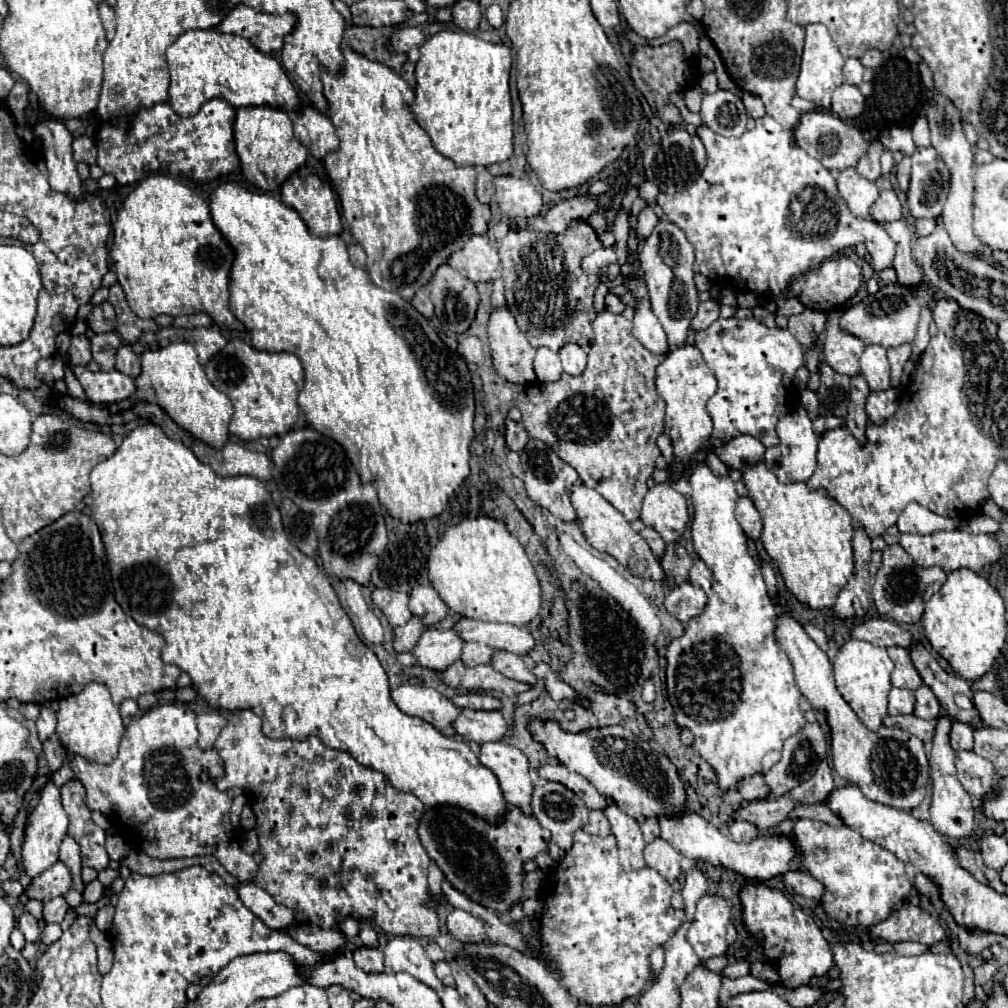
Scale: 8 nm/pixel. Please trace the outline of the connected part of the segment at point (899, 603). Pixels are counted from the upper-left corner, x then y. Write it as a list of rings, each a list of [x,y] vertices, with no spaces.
[[[891,544],[891,546],[885,546],[885,550],[883,550],[883,564],[875,576],[875,584],[871,590],[873,602],[883,616],[893,618],[899,624],[915,624],[923,616],[927,598],[931,598],[943,586],[945,578],[947,578],[947,574],[941,568],[915,566],[911,556],[899,544]]]

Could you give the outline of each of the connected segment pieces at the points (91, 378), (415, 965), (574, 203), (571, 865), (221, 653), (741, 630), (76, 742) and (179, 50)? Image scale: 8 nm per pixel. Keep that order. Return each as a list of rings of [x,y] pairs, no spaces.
[[[65,360],[65,366],[69,366],[75,374],[75,378],[81,382],[85,394],[91,402],[103,404],[103,402],[121,402],[135,392],[135,380],[119,370],[111,372],[89,372],[85,366],[73,366],[69,360]]]
[[[391,936],[385,946],[385,972],[407,972],[419,982],[431,986],[435,992],[443,992],[441,980],[433,972],[433,962],[425,954],[423,946],[409,936]]]
[[[577,196],[577,198],[569,198],[569,200],[555,204],[547,212],[529,220],[527,226],[531,230],[539,230],[539,232],[561,234],[571,220],[587,220],[589,214],[595,210],[597,210],[595,200],[591,200],[587,196]]]
[[[585,830],[573,834],[573,846],[561,860],[555,872],[555,882],[543,890],[543,912],[539,916],[541,938],[551,956],[559,962],[559,982],[573,1000],[589,1006],[617,1006],[623,998],[639,996],[647,988],[651,980],[651,950],[663,946],[675,926],[683,920],[683,910],[671,906],[671,896],[671,884],[657,870],[643,868],[637,872],[625,872],[619,866],[617,844],[611,834],[605,838],[587,834]]]
[[[141,424],[133,432],[129,432],[121,446],[115,450],[113,456],[107,460],[99,462],[91,470],[91,498],[93,498],[93,520],[99,526],[109,568],[111,568],[111,580],[115,588],[115,598],[119,606],[135,618],[141,626],[147,626],[149,630],[159,632],[165,638],[165,648],[161,652],[163,662],[175,664],[181,670],[185,670],[197,692],[215,708],[225,708],[225,710],[241,710],[241,708],[251,708],[255,714],[263,720],[263,732],[269,738],[295,738],[303,740],[311,734],[319,736],[325,746],[349,752],[359,764],[371,766],[373,770],[383,772],[391,784],[397,790],[411,792],[415,794],[425,806],[457,806],[463,808],[477,818],[487,820],[489,824],[499,824],[503,816],[509,812],[509,804],[503,798],[501,786],[497,776],[485,768],[475,752],[469,748],[467,742],[463,742],[457,736],[445,736],[441,734],[435,726],[429,722],[423,722],[421,718],[413,718],[403,714],[393,702],[389,694],[389,682],[383,666],[379,664],[377,656],[359,640],[355,634],[355,628],[349,620],[349,616],[343,612],[337,594],[329,582],[329,578],[317,568],[315,560],[305,556],[301,550],[297,550],[281,524],[281,514],[279,508],[273,504],[271,494],[267,492],[265,484],[257,478],[251,476],[233,476],[233,478],[221,478],[217,476],[211,466],[201,464],[195,454],[179,440],[171,440],[165,436],[165,432],[155,426],[155,424]]]
[[[699,462],[691,472],[689,472],[689,486],[691,486],[691,502],[693,502],[693,522],[691,522],[691,534],[693,534],[693,548],[695,552],[701,556],[703,562],[707,562],[707,566],[711,566],[711,572],[713,572],[713,592],[709,596],[709,602],[705,606],[705,612],[701,616],[695,616],[689,620],[689,624],[685,626],[685,634],[681,638],[675,638],[669,646],[667,646],[667,696],[669,696],[669,702],[675,710],[675,722],[679,728],[687,728],[693,732],[695,740],[691,744],[693,750],[699,752],[699,756],[709,762],[713,766],[713,770],[717,772],[717,780],[719,780],[719,786],[721,790],[731,790],[735,786],[735,782],[739,778],[745,778],[745,776],[751,776],[751,774],[757,774],[761,772],[761,760],[763,756],[769,752],[769,750],[781,750],[783,742],[791,736],[791,734],[797,734],[805,724],[805,716],[801,712],[801,706],[799,706],[799,700],[801,700],[801,694],[795,686],[795,680],[793,680],[793,666],[787,658],[787,654],[783,652],[783,648],[775,642],[773,638],[773,620],[777,616],[775,612],[775,606],[767,594],[767,586],[763,582],[763,576],[761,576],[761,570],[757,566],[757,562],[751,558],[749,554],[749,548],[747,548],[747,536],[745,532],[741,530],[737,518],[735,518],[735,502],[739,498],[739,494],[735,492],[735,484],[731,478],[727,476],[715,476],[711,472],[711,468],[705,464],[705,462]]]
[[[91,682],[79,694],[63,698],[59,706],[61,708],[57,712],[57,734],[63,746],[69,748],[73,754],[79,754],[91,762],[103,762],[103,764],[111,762],[117,754],[125,728],[119,716],[119,708],[113,704],[107,686]]]
[[[187,30],[167,48],[171,74],[167,104],[183,118],[193,116],[211,98],[223,98],[233,108],[241,106],[279,106],[297,110],[299,98],[285,70],[275,58],[255,50],[249,40],[215,30]]]

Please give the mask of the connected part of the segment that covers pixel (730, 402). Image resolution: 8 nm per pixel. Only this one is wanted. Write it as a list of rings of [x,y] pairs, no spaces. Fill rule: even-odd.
[[[717,318],[709,328],[699,330],[695,334],[695,346],[701,350],[707,366],[713,370],[719,380],[719,388],[715,396],[707,402],[707,412],[713,420],[713,436],[719,440],[733,440],[737,436],[749,434],[761,440],[767,448],[775,446],[775,422],[787,412],[787,386],[791,384],[799,366],[803,366],[803,348],[795,340],[789,330],[783,328],[767,328],[755,318],[739,320],[739,318]]]

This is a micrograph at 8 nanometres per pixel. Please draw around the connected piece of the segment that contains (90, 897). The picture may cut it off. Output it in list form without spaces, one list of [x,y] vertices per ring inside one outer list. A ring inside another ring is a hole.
[[[93,880],[93,882],[89,882],[87,888],[85,888],[83,902],[97,902],[101,896],[103,896],[103,884],[101,884],[99,880]]]

